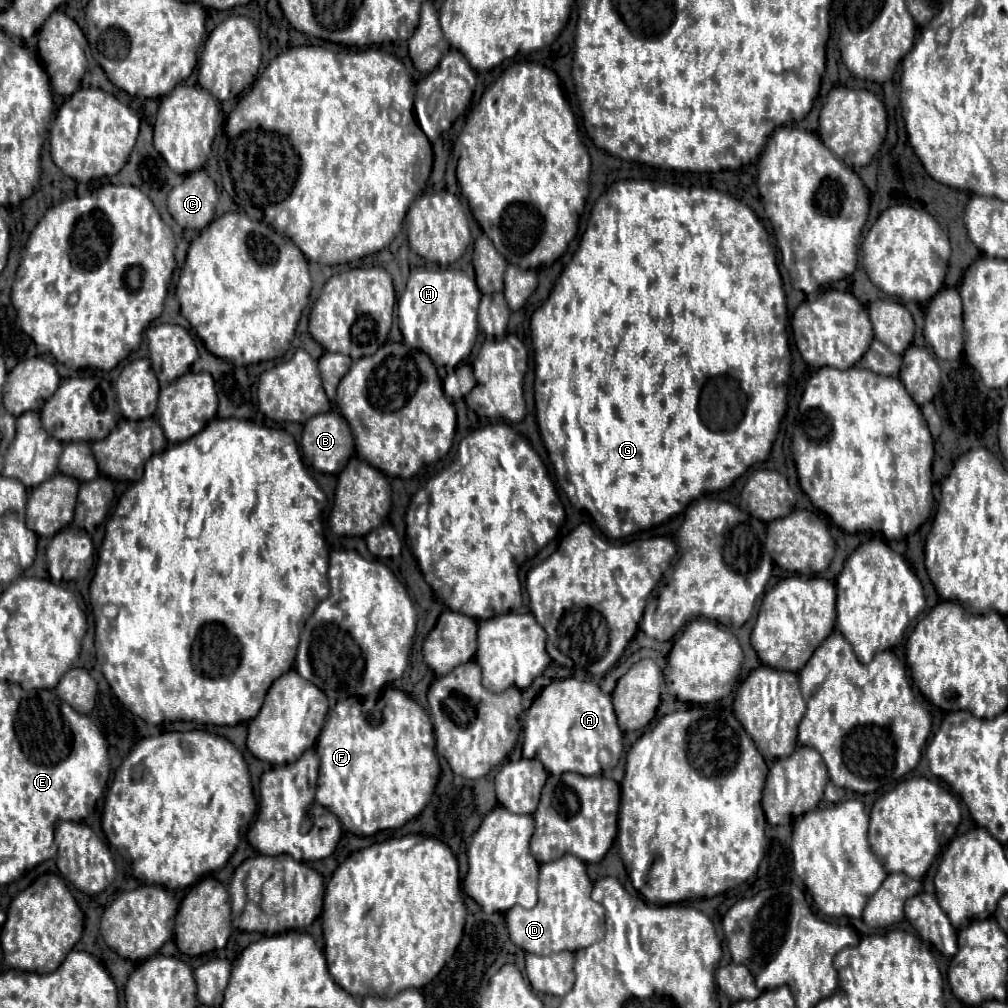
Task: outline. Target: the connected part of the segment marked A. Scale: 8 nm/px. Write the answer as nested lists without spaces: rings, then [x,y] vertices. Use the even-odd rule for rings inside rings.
[[[573,677],[553,681],[542,689],[533,705],[524,712],[521,722],[523,757],[539,759],[553,775],[565,771],[601,775],[605,769],[613,769],[623,753],[623,733],[615,719],[611,695],[603,693],[589,681],[577,681]],[[603,749],[609,751],[609,761],[601,759]]]

